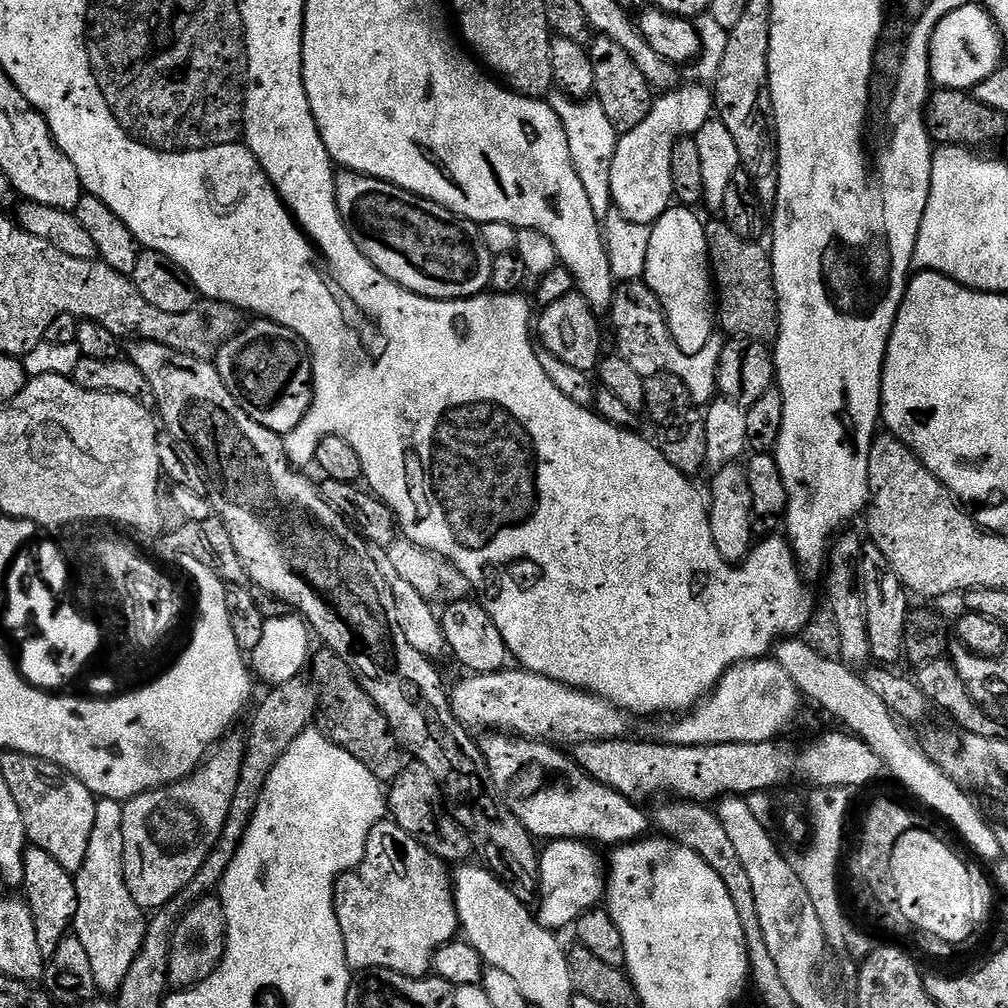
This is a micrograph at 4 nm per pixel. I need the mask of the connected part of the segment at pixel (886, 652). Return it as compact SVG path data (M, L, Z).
M871 542L860 549L860 593L866 610L866 630L870 634L872 660L880 666L895 665L895 660L904 656L904 631L910 611L909 593L891 566L886 562L882 550Z

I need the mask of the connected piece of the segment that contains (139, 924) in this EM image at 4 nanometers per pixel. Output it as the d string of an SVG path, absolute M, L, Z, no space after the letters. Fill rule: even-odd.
M97 799L94 810L94 830L90 830L90 846L86 846L86 862L82 862L79 872L75 873L78 910L76 911L74 935L86 949L86 955L90 958L90 967L94 969L94 982L97 989L104 994L119 993L126 974L130 974L130 966L134 966L134 958L142 946L146 931L146 912L134 902L124 877L123 813L124 804L121 801Z

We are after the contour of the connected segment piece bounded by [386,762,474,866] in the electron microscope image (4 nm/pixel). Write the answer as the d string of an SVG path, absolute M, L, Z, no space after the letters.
M409 763L397 779L391 782L386 792L386 812L392 823L406 830L406 834L413 836L427 852L433 852L449 865L459 865L467 861L464 859L468 855L473 855L474 849L468 841L468 835L446 811L440 788L434 782L434 774L430 774L426 766Z

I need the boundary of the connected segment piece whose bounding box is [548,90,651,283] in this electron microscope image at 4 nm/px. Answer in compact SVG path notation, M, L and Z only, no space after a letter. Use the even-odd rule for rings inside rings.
M553 91L548 98L549 104L566 130L570 142L571 158L574 162L578 178L586 189L594 216L604 222L602 235L607 246L607 257L610 260L611 274L619 283L628 283L641 279L646 264L646 250L649 249L651 229L640 223L630 222L622 218L620 213L612 212L612 195L609 192L610 168L613 166L614 150L619 135L613 123L606 117L600 102L594 98L572 99L563 92ZM607 215L610 216L607 220Z

